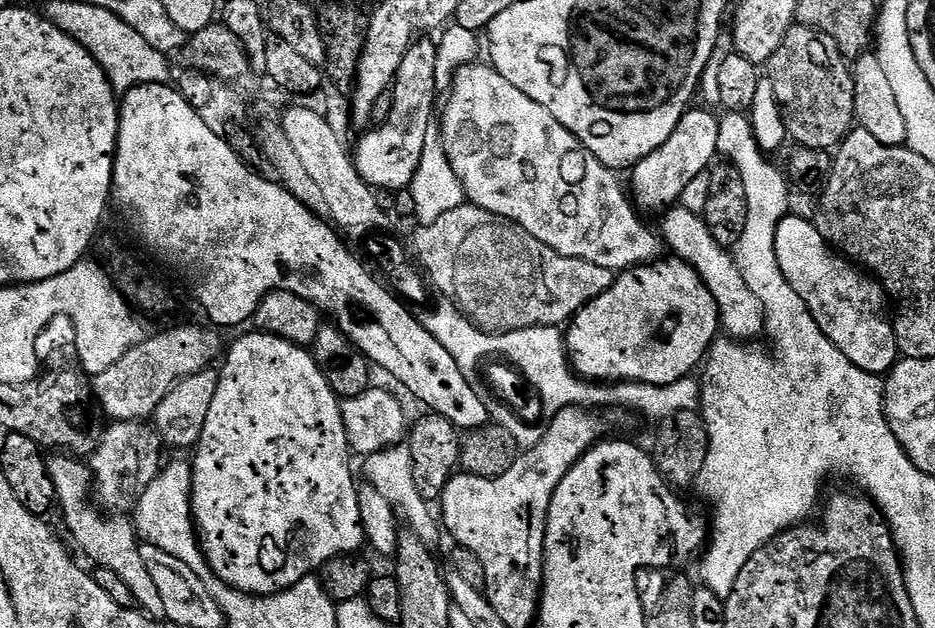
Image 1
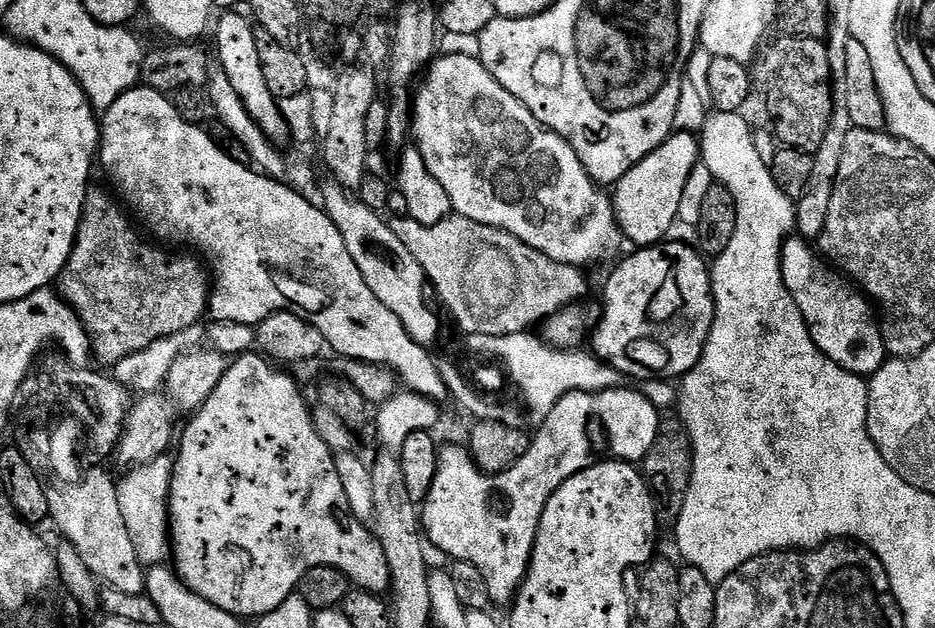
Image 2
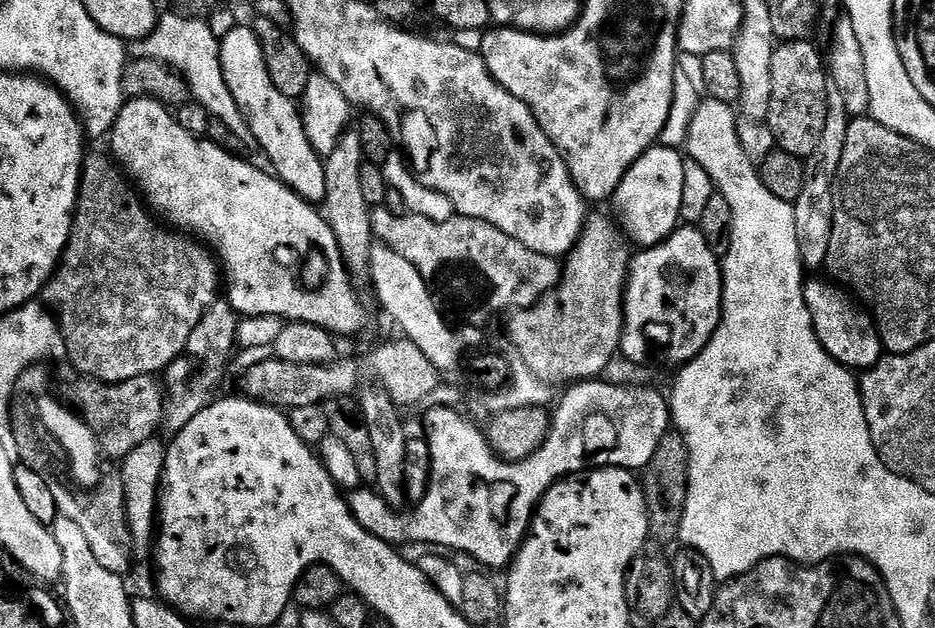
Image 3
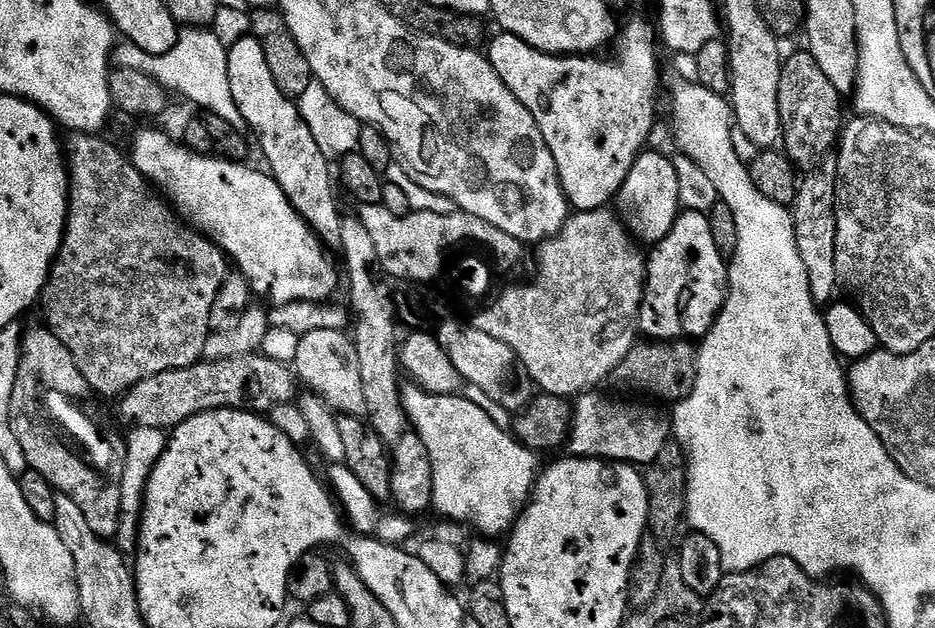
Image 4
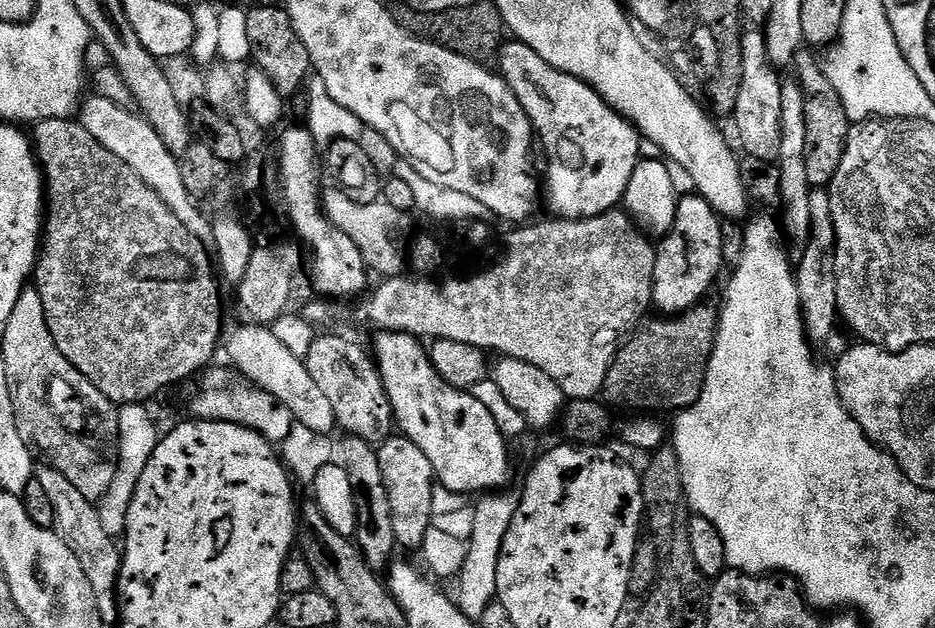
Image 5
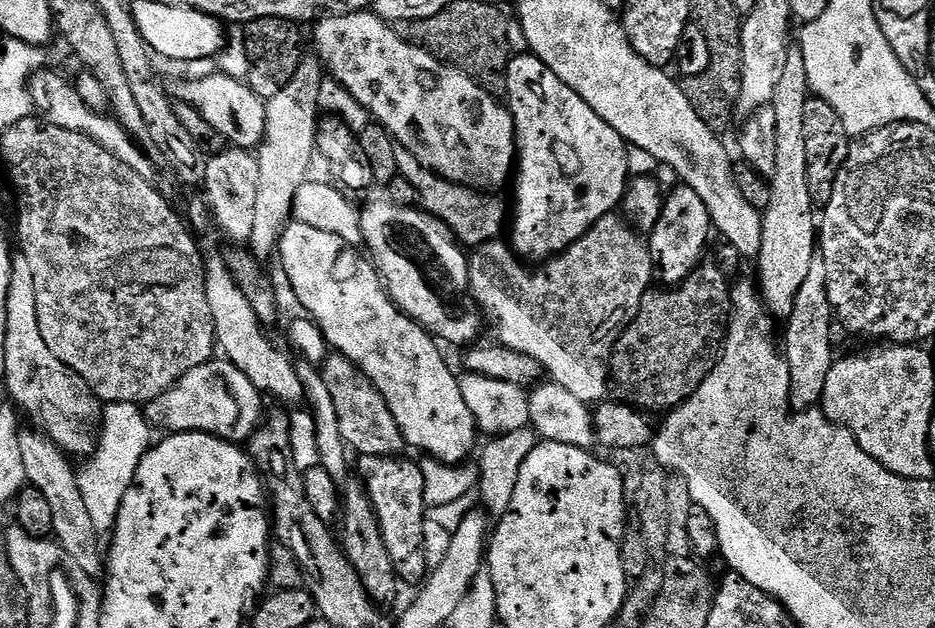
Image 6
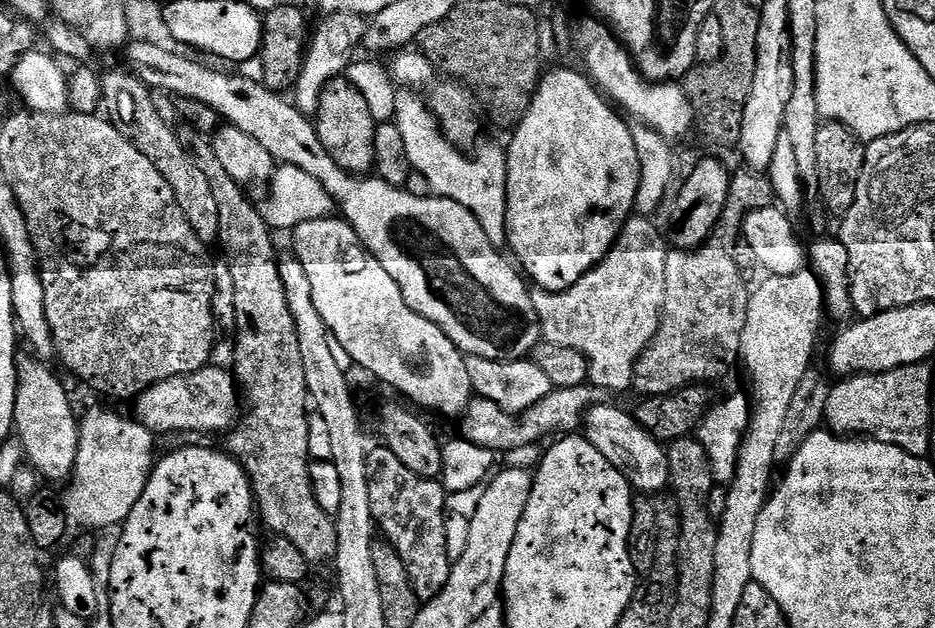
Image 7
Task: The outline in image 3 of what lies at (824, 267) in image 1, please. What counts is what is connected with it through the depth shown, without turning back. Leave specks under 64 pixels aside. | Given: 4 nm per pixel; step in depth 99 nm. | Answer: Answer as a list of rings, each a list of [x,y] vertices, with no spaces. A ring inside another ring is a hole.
[[[809,279],[804,286],[804,297],[810,310],[810,318],[814,322],[814,330],[818,334],[818,342],[822,342],[822,346],[833,358],[840,364],[845,364],[847,368],[853,370],[873,368],[885,355],[884,343],[880,340],[876,322],[867,307],[857,303],[843,287],[832,284]]]

